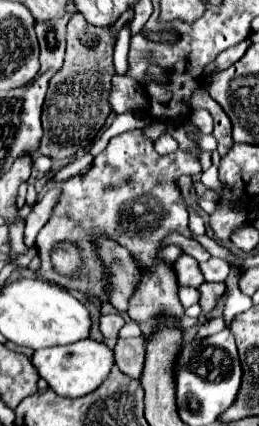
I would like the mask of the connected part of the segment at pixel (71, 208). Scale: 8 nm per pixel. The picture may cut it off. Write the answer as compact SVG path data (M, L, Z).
M140 130L114 136L94 158L94 164L86 174L72 176L62 184L60 204L54 208L48 224L36 238L36 248L42 258L40 272L44 280L76 290L80 280L60 276L50 262L54 244L64 238L94 240L96 244L98 236L110 236L110 240L118 242L130 252L142 270L142 278L138 280L138 286L130 298L128 316L136 322L154 320L158 314L168 314L176 320L182 318L184 308L178 300L174 266L168 260L160 260L158 252L162 250L162 238L166 238L170 230L188 238L192 236L188 227L188 206L176 182L182 174L198 174L200 170L200 162L194 154L186 154L182 150L176 150L168 156L156 154L154 144L144 140Z

